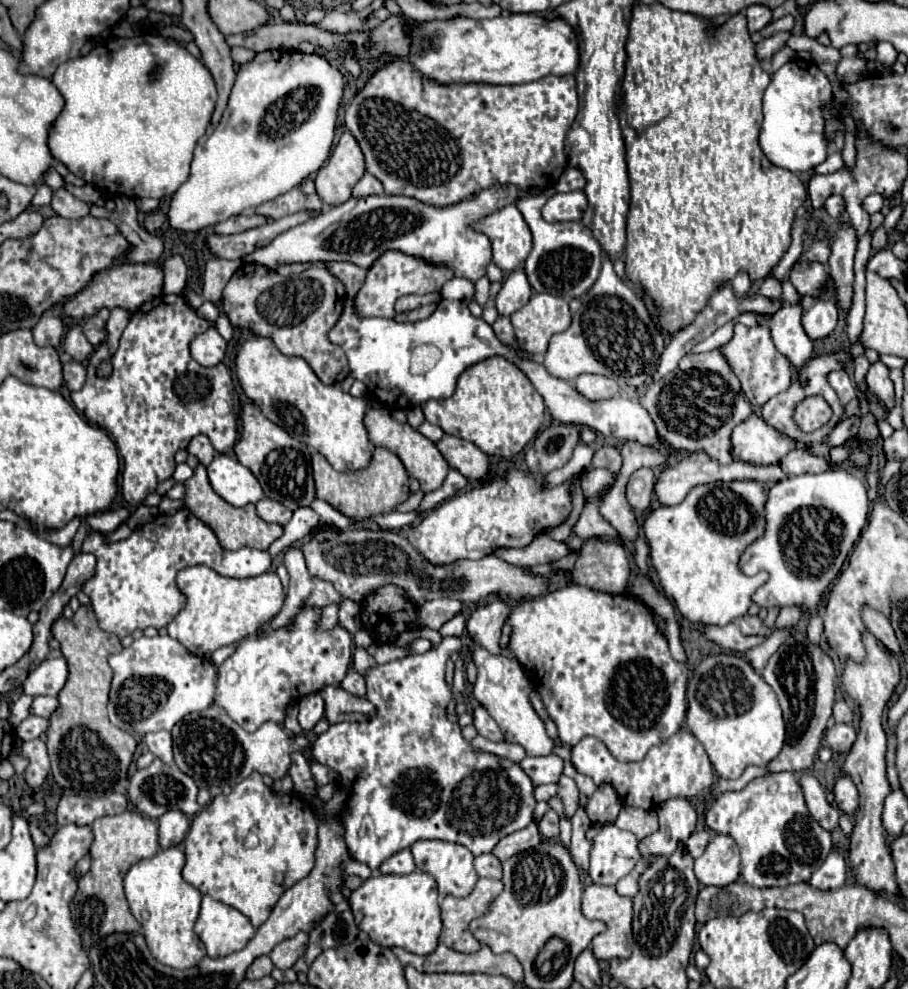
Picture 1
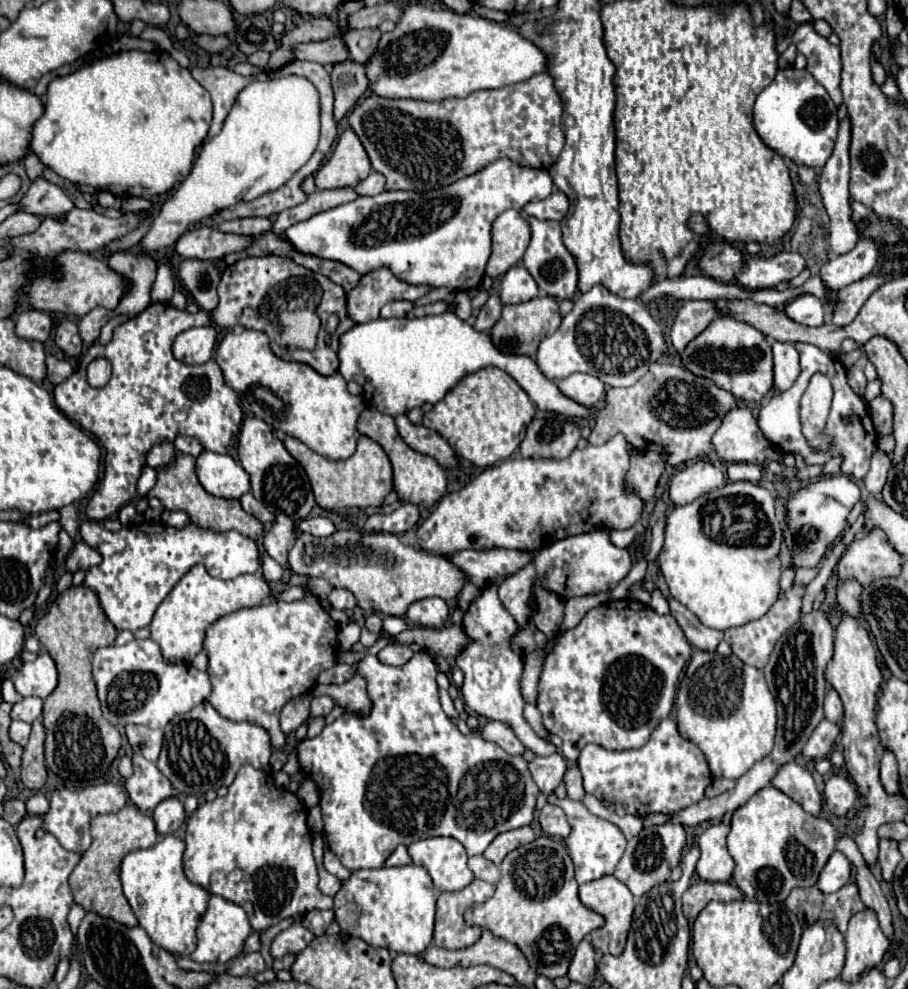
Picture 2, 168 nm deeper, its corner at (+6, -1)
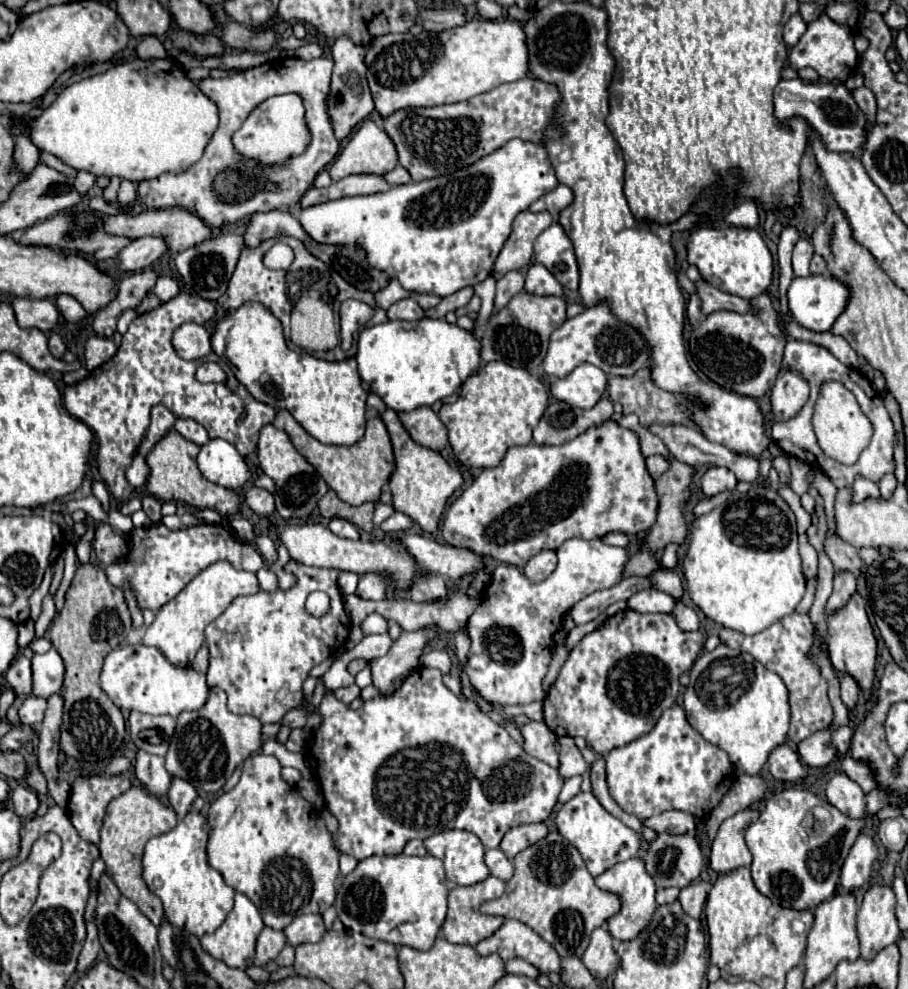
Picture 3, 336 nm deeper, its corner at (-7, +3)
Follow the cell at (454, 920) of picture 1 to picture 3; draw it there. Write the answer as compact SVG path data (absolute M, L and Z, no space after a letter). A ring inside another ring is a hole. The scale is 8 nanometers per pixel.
M488 877L476 885L470 887L454 887L448 895L448 915L446 921L442 925L442 933L450 943L458 943L458 945L476 945L482 939L490 937L494 931L500 929L500 925L504 923L502 917L490 917L490 915L482 915L478 911L482 901L490 901L490 899L498 899L506 889L506 883L496 879L496 877Z

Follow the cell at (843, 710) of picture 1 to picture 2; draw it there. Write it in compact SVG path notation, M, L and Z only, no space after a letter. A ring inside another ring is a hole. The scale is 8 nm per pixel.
M831 689L825 697L825 719L829 719L831 723L839 723L843 719L843 703L835 689Z

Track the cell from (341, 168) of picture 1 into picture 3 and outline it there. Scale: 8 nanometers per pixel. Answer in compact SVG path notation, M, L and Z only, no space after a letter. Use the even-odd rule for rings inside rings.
M366 119L328 171L332 181L340 181L356 173L386 175L396 165L398 153L394 141L376 121Z

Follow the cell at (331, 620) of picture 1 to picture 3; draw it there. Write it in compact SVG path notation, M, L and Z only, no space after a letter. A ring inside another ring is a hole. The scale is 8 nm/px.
M364 573L360 577L358 591L356 591L358 597L372 599L372 601L380 601L380 599L386 599L386 593L388 593L388 581L386 581L384 575Z

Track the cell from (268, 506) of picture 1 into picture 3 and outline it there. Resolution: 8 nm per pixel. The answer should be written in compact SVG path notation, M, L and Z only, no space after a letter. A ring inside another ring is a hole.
M260 487L248 489L248 493L246 493L246 505L248 505L252 511L256 511L258 515L266 515L266 517L276 511L272 493L266 491L266 489L260 489Z

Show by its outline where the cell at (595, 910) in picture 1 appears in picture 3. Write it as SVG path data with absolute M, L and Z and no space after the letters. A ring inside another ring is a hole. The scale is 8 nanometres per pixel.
M632 857L628 861L616 863L616 865L612 865L612 869L608 869L600 877L596 877L596 885L604 891L616 893L622 899L622 909L608 919L610 935L620 941L634 939L648 925L648 921L652 919L652 915L656 911L656 901L654 901L656 885L654 885L652 877L648 875L648 871L644 869L644 861L638 857Z

